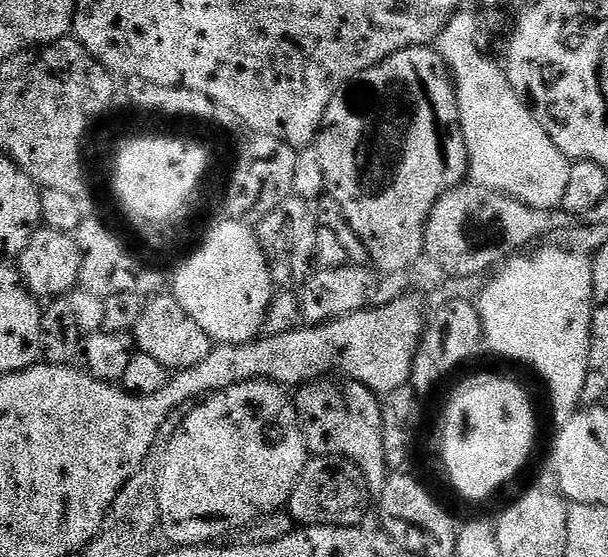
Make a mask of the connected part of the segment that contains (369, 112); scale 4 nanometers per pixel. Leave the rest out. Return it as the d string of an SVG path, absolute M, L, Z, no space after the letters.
M436 46L408 47L391 57L387 57L379 65L367 69L358 79L353 79L335 97L331 97L331 105L327 105L327 113L321 122L321 130L318 131L315 140L315 148L319 153L319 161L322 162L323 177L325 178L325 191L342 207L342 213L349 222L351 229L358 234L359 240L367 247L370 253L372 266L378 272L405 271L417 258L425 255L424 235L428 217L435 203L449 190L466 182L469 174L469 158L467 157L467 145L461 132L459 119L459 105L457 104L457 90L453 88L453 76L445 59Z

